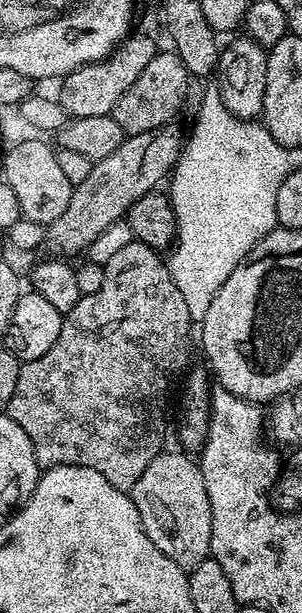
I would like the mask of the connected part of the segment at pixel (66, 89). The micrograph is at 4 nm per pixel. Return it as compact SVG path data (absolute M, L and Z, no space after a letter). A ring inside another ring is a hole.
M136 28L112 51L109 58L79 66L78 69L65 74L59 102L67 117L81 118L111 114L114 104L122 100L126 88L130 88L130 84L138 80L138 75L146 69L146 64L150 64L150 60L154 60L156 53L158 53L158 46L156 46L155 36Z

